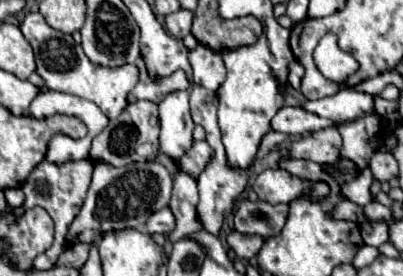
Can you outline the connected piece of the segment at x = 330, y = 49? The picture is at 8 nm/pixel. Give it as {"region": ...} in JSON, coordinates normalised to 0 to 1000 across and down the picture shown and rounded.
{"region":[[[814,123],[794,145],[794,159],[779,181],[779,225],[789,254],[824,297],[849,297],[868,268],[868,236],[886,228],[881,210],[868,196],[844,181],[834,159],[834,130]]]}

